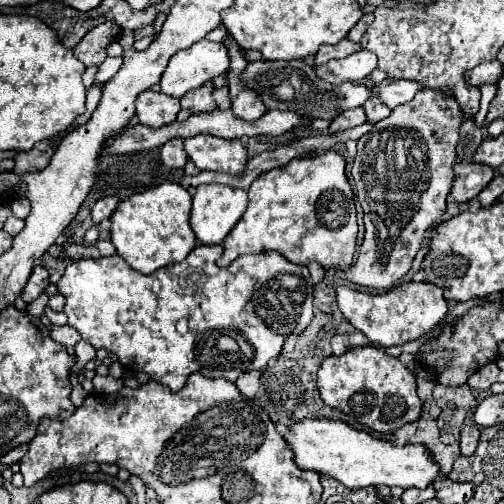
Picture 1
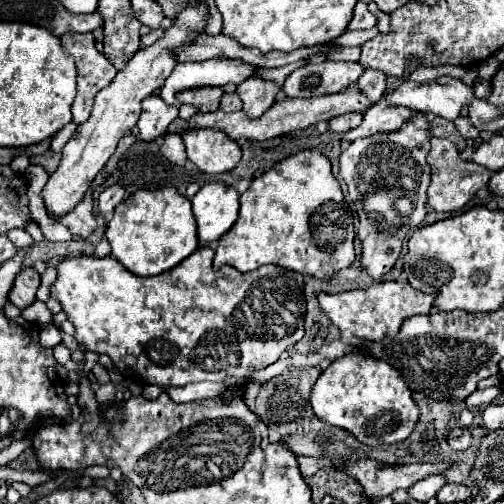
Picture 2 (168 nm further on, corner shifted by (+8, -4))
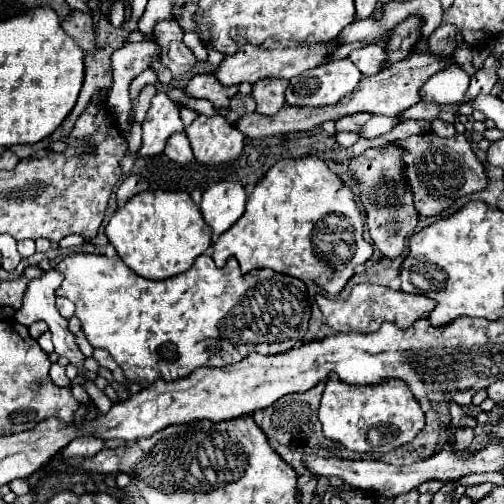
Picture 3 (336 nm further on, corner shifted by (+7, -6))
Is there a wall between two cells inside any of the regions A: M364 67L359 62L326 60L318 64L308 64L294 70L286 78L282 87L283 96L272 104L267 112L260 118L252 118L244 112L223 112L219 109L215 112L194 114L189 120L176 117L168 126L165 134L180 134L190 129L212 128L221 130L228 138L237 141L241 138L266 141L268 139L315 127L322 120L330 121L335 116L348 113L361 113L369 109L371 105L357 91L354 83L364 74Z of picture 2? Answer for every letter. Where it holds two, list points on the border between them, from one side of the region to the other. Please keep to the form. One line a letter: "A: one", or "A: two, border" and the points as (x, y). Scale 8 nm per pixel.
A: two, border (353, 84), (336, 93), (304, 98), (283, 96)

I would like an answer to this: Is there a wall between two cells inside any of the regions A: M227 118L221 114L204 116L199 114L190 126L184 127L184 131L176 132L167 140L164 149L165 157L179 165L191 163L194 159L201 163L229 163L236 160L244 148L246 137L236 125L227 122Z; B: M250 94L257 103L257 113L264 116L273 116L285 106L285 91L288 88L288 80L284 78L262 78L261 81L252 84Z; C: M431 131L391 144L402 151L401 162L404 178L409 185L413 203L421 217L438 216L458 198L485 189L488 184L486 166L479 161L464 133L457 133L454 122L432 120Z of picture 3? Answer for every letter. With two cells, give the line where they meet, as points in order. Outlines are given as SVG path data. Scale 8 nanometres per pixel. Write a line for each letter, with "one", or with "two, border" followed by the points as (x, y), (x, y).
A: two, border (184, 130), (190, 144), (194, 158)
B: one
C: two, border (430, 131), (440, 137), (449, 137), (456, 133)

